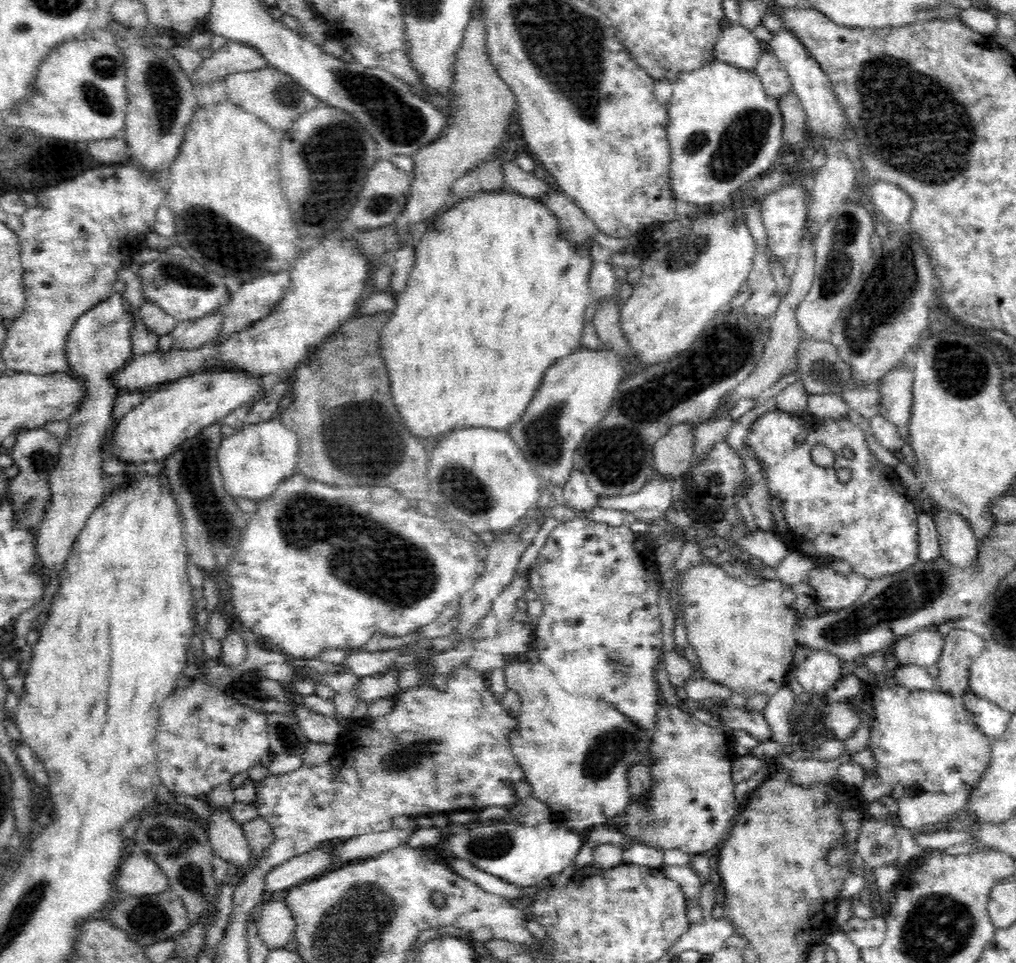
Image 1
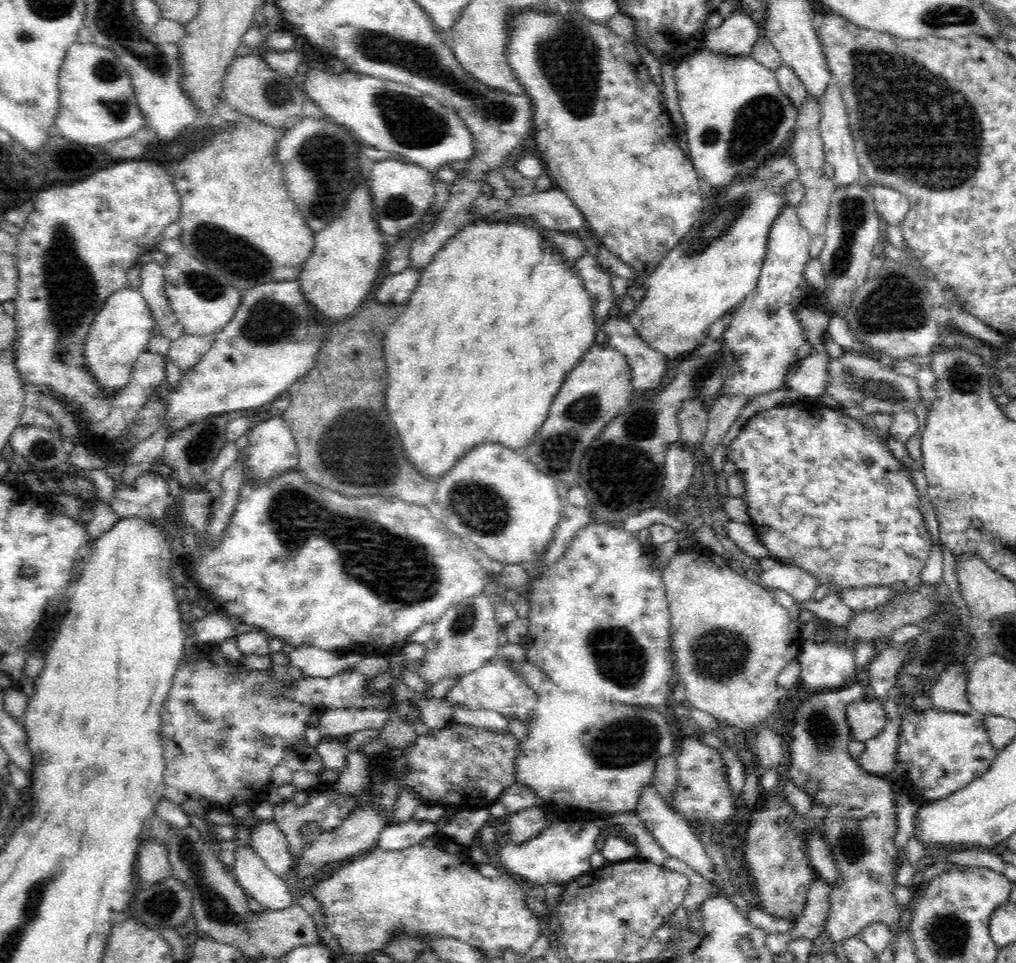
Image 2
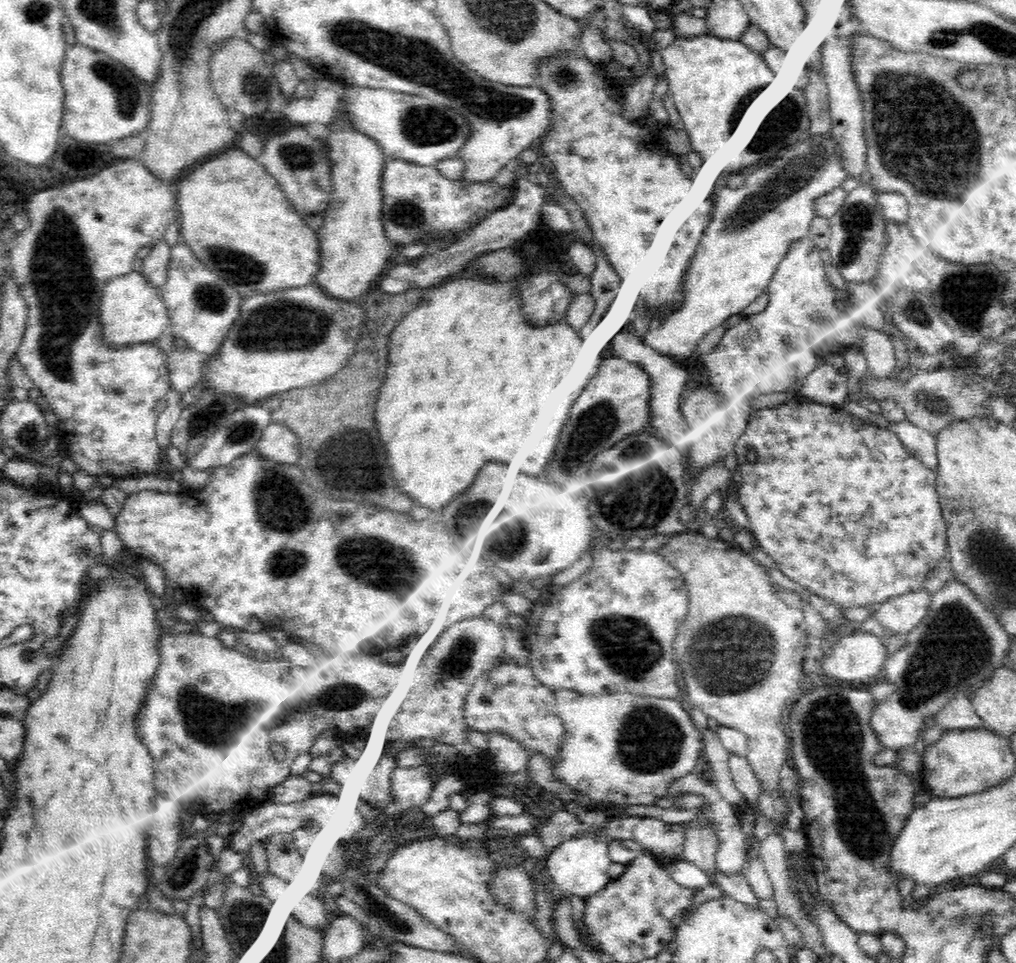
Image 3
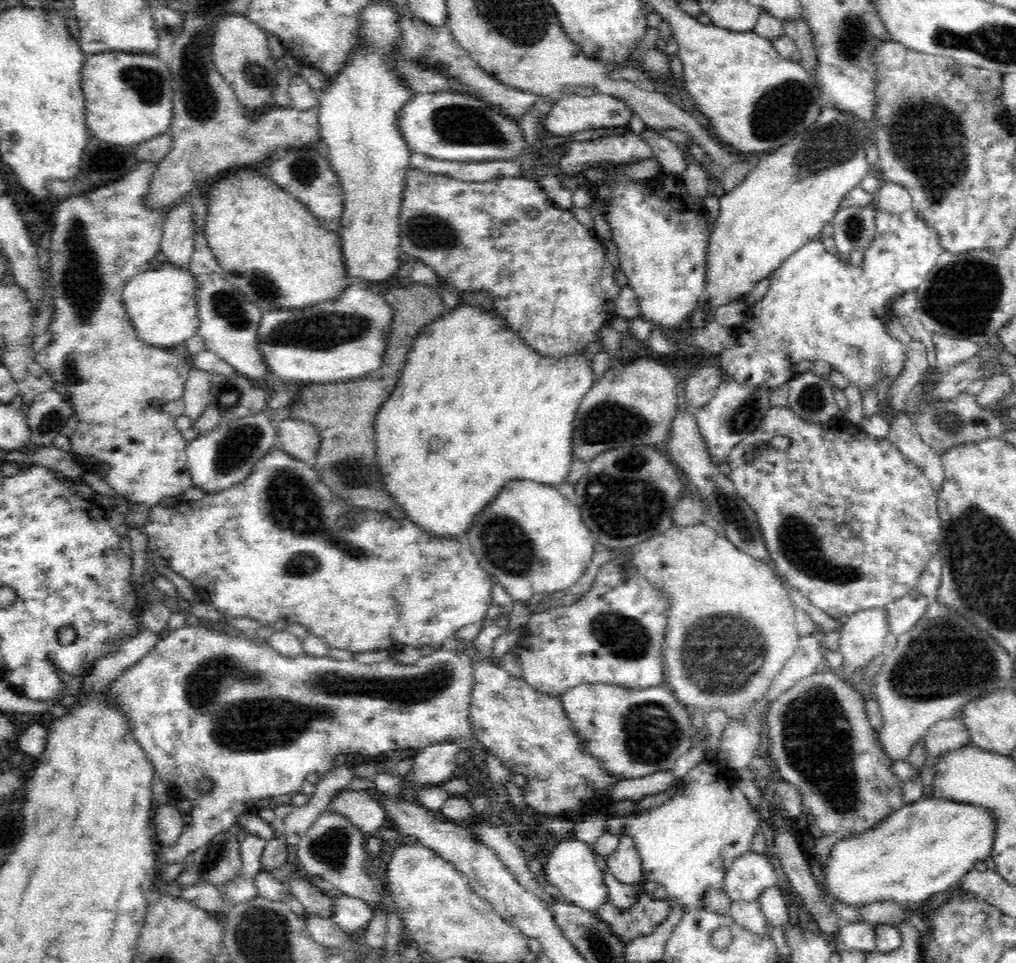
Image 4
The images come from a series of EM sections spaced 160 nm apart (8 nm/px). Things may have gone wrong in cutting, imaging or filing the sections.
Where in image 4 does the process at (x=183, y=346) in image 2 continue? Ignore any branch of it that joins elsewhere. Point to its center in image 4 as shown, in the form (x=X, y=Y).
(x=198, y=390)

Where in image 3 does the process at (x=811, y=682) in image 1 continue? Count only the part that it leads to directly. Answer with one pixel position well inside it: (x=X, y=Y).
(x=860, y=657)

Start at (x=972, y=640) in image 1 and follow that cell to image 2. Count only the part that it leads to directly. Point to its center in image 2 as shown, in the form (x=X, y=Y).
(x=949, y=695)

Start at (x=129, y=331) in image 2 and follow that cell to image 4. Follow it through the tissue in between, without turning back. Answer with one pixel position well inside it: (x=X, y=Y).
(x=163, y=304)

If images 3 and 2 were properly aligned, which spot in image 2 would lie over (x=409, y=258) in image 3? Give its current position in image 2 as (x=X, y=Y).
(x=416, y=258)

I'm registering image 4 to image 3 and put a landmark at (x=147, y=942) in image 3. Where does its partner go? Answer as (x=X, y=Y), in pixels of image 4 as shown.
(x=148, y=947)

